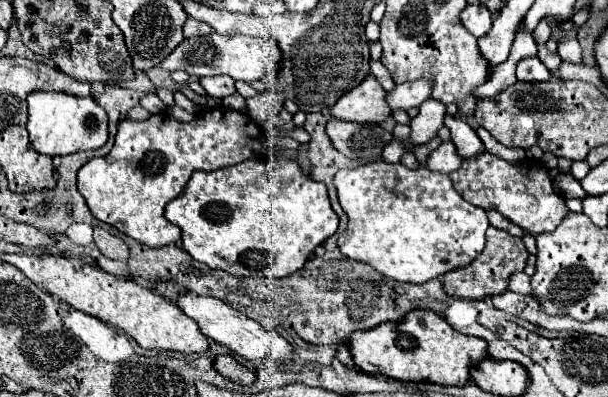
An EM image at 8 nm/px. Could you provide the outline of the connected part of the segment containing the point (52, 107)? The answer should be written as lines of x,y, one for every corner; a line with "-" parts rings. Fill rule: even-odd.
33,91
27,97
29,121
27,131
31,145
43,155
71,155
79,151
99,149
107,143
107,113
93,97
73,97
57,91

